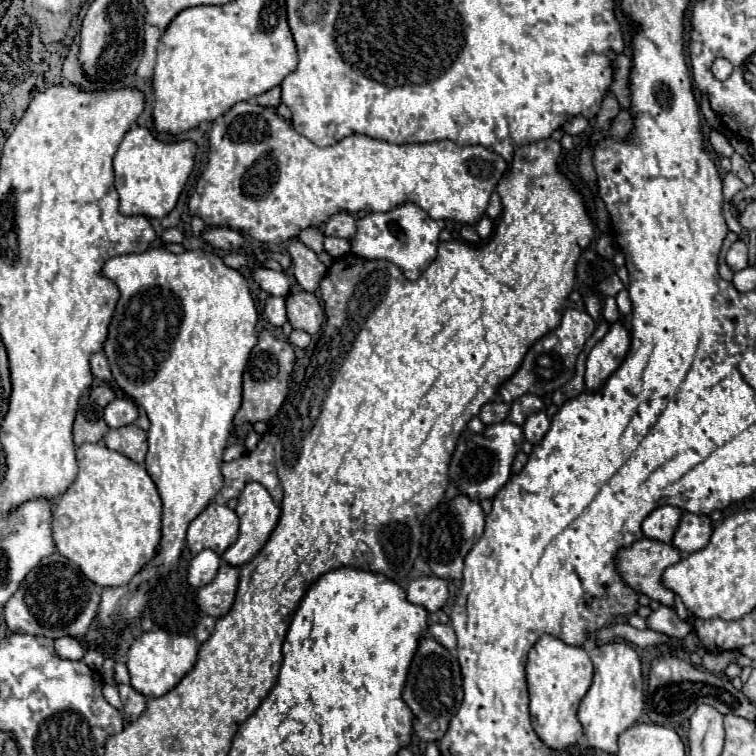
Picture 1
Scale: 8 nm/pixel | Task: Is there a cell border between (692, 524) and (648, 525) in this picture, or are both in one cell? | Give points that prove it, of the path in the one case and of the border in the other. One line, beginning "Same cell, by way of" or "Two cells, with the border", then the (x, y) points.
Two cells, with the border (672, 544), (673, 536), (677, 531), (678, 525), (681, 523), (682, 511)

